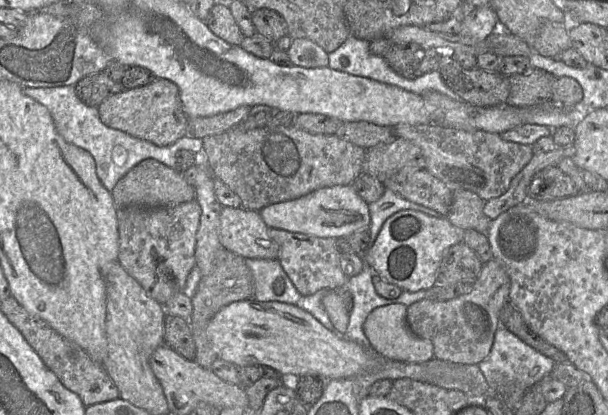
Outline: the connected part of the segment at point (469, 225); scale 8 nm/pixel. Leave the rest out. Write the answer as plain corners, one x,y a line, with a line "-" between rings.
455,190
446,218
461,230
474,229
485,233
491,219
484,213
485,201
468,190

